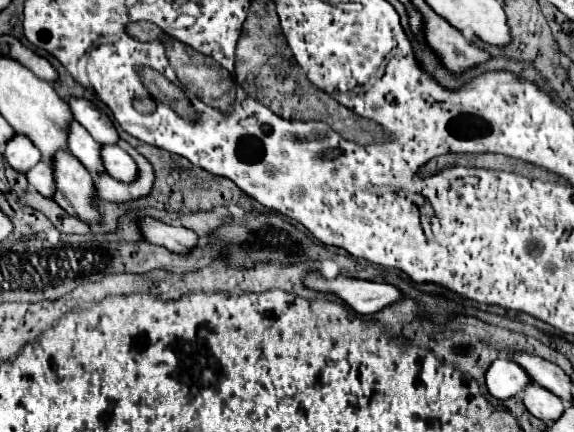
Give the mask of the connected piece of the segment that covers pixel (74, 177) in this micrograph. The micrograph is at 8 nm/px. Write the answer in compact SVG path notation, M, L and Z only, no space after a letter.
M57 151L51 167L55 177L55 203L69 215L81 217L87 223L99 221L101 217L93 205L93 177L83 163L69 151Z

